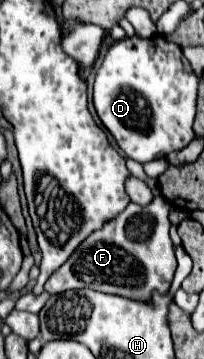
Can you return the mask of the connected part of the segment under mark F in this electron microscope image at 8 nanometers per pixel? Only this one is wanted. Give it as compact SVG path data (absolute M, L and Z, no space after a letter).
M152 200L148 206L130 202L116 218L94 230L84 244L46 280L44 290L60 294L76 288L92 288L108 294L128 296L132 300L148 300L152 290L166 292L176 270L174 244L170 240L170 204L168 200Z

